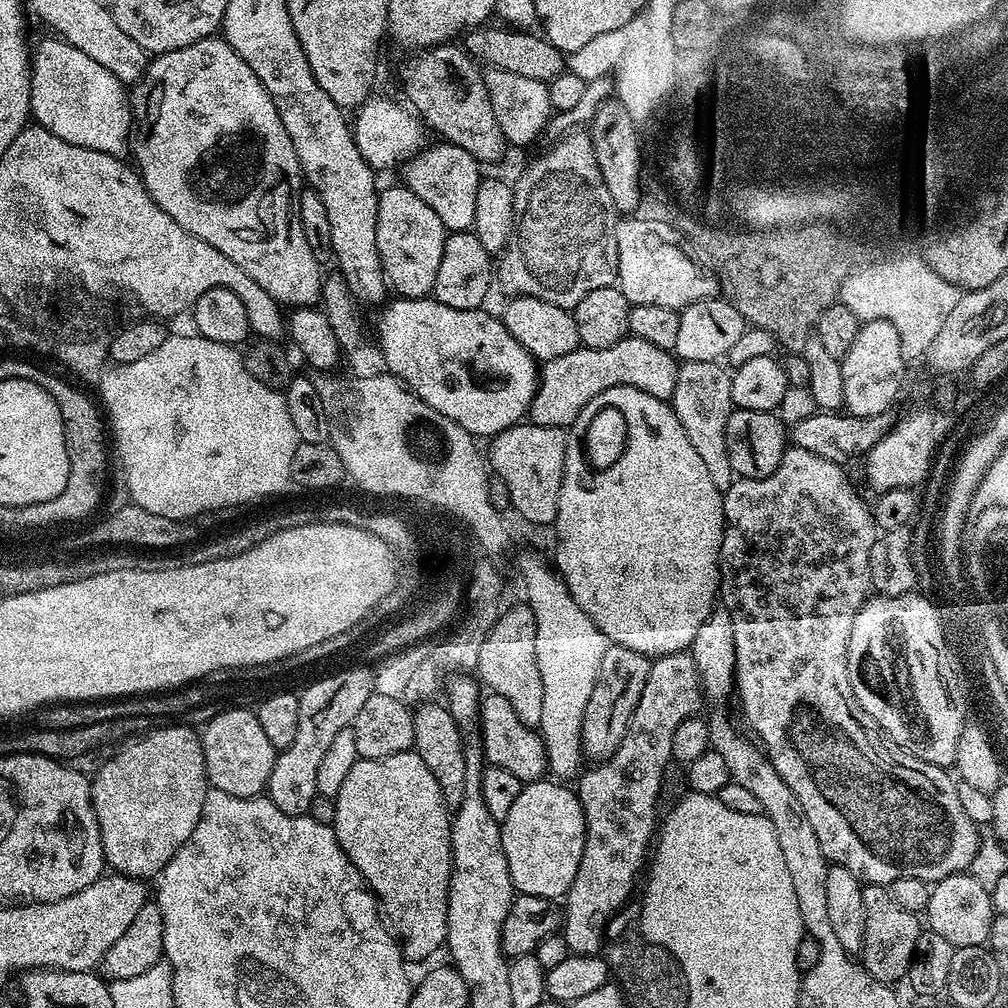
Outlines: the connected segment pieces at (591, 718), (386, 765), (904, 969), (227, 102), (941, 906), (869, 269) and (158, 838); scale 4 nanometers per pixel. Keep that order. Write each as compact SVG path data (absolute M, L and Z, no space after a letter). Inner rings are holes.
M612 644L606 650L606 654L602 654L602 666L594 682L594 694L590 694L590 702L586 704L584 718L581 721L580 747L587 759L589 756L589 761L603 762L614 754L614 750L618 750L630 726L630 718L634 718L638 698L642 698L649 667L649 657L638 654L638 650L630 650L626 646Z
M415 750L390 754L390 758L359 759L356 761L354 770L350 770L350 775L346 777L346 782L342 782L342 790L338 790L334 799L336 813L332 827L336 829L338 842L344 853L350 858L350 862L362 874L362 878L372 889L373 894L376 895L377 901L382 905L382 912L387 923L391 925L395 935L402 941L405 961L424 960L427 956L434 955L439 948L441 951L448 939L448 889L452 887L452 822L450 809L442 798L442 790L438 790L438 782L434 779L434 774L430 774L426 762L422 762L422 758Z
M864 884L866 912L865 940L862 951L864 969L878 982L889 986L895 980L903 981L912 969L912 960L916 956L918 938L922 931L922 920L917 913L902 910L894 902L891 891L882 884ZM921 924L921 925L920 925Z
M223 38L200 40L173 52L159 53L155 58L147 61L139 81L131 85L130 103L134 121L130 156L132 154L136 159L134 167L139 172L140 181L143 182L144 189L148 191L153 202L162 210L166 210L166 214L170 214L170 218L174 218L174 222L178 222L182 230L202 238L202 242L210 242L210 246L214 246L214 250L222 250L222 254L226 254L230 262L238 262L238 266L242 266L242 270L246 270L246 274L250 274L250 278L254 278L254 282L258 282L258 286L262 286L262 290L269 292L275 300L280 301L281 305L292 308L310 308L319 305L322 271L320 272L320 264L316 261L318 256L306 240L302 222L299 218L294 218L298 193L302 188L298 154L294 150L294 142L290 134L286 134L286 126L282 126L282 118L278 118L278 110L270 94L264 89L254 70L250 70L250 66L242 62L240 55Z
M955 872L953 876L947 876L932 884L932 893L926 913L927 927L933 932L942 934L942 938L946 938L946 942L950 942L956 949L966 946L987 945L990 926L992 925L994 909L989 885L987 883L984 885L978 877L972 875L968 872Z
M896 254L892 260L865 263L845 278L838 297L839 303L854 310L861 322L889 320L894 330L898 330L902 354L908 362L927 353L934 338L938 338L938 330L942 330L942 322L946 322L946 314L954 310L962 295L961 289L946 282L931 266L916 265L916 262L903 260Z
M160 728L157 732L149 731L143 738L121 747L120 750L90 780L92 805L100 827L104 863L113 873L121 876L156 878L168 865L170 858L174 858L182 842L186 842L186 838L194 834L194 826L198 826L202 819L202 806L210 787L204 761L204 746L201 737L197 733L195 736L188 728Z

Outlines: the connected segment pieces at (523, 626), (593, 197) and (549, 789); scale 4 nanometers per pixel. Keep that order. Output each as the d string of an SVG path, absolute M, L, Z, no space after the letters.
M519 602L513 608L505 607L498 622L488 632L478 650L474 669L479 683L493 696L506 698L514 714L528 728L539 729L542 722L542 674L538 674L536 657L536 619L527 603Z
M573 130L557 139L556 145L549 152L544 152L524 173L520 181L514 184L514 231L508 241L508 247L504 249L498 260L498 284L501 284L509 293L509 297L529 296L530 298L542 298L542 302L554 302L554 306L562 306L573 309L590 290L602 290L613 287L618 280L618 250L616 249L616 234L613 225L608 224L608 212L612 208L612 199L606 190L606 182L602 182L602 170L598 170L598 158L594 158L594 146L591 135L584 130Z
M552 778L525 783L510 809L510 814L506 814L501 823L502 850L506 854L512 887L521 896L541 896L547 900L559 901L567 897L574 882L574 874L578 874L578 862L582 862L586 842L586 818L579 795L573 789L571 792L564 784L567 783L557 782Z

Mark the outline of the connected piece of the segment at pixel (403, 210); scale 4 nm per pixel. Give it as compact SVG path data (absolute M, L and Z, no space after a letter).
M395 186L379 193L378 202L378 226L376 227L376 245L380 255L380 267L397 297L400 298L424 298L432 292L432 287L438 274L438 266L442 262L442 250L444 249L444 237L446 229L442 218L434 214L418 194L414 194L407 186Z

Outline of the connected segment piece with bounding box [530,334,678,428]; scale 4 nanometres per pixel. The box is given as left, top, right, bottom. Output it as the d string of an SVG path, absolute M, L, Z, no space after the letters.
M631 334L625 336L614 346L575 348L570 354L562 354L562 358L547 361L539 369L536 393L532 398L530 409L531 423L540 424L543 428L564 428L571 424L575 416L582 410L582 406L586 406L586 402L590 402L590 398L594 398L598 393L605 392L607 388L614 386L634 386L654 398L671 401L677 367L677 357L669 349L650 346L650 342Z

